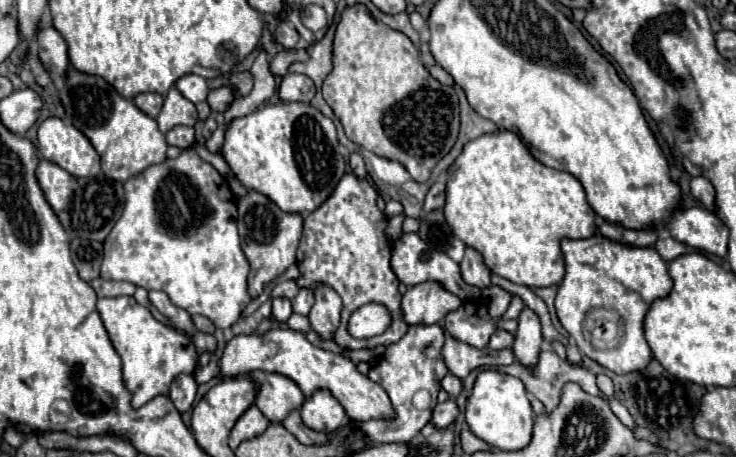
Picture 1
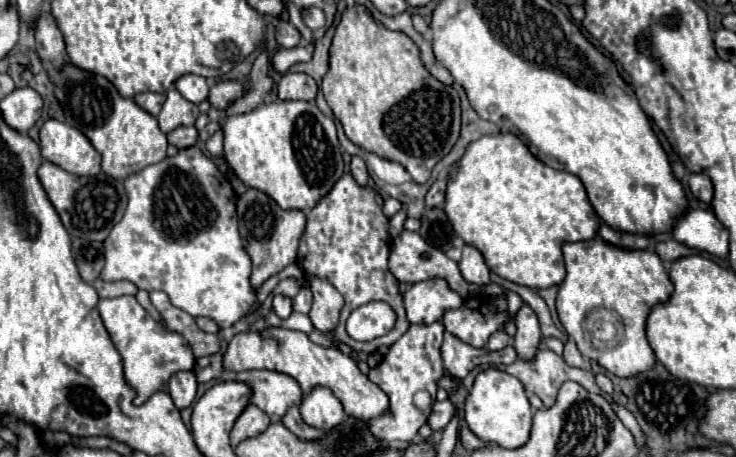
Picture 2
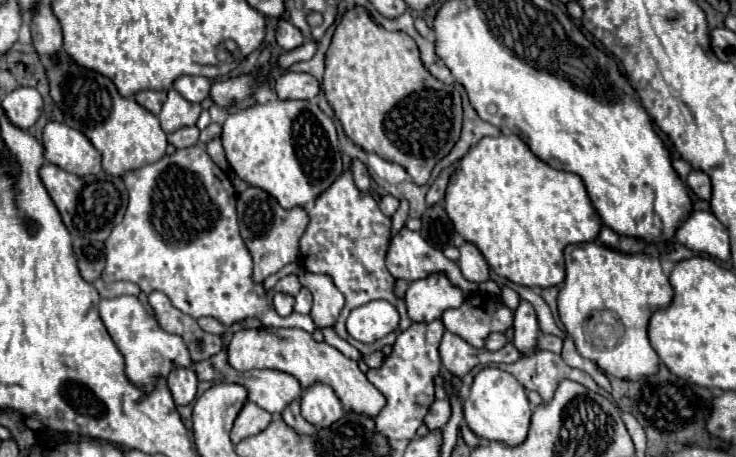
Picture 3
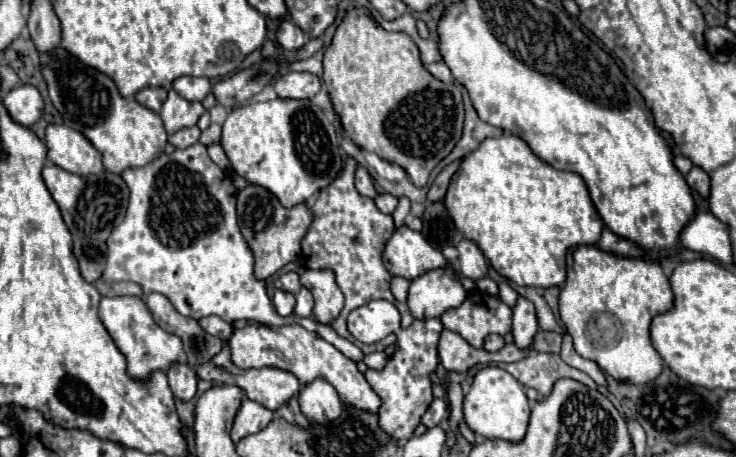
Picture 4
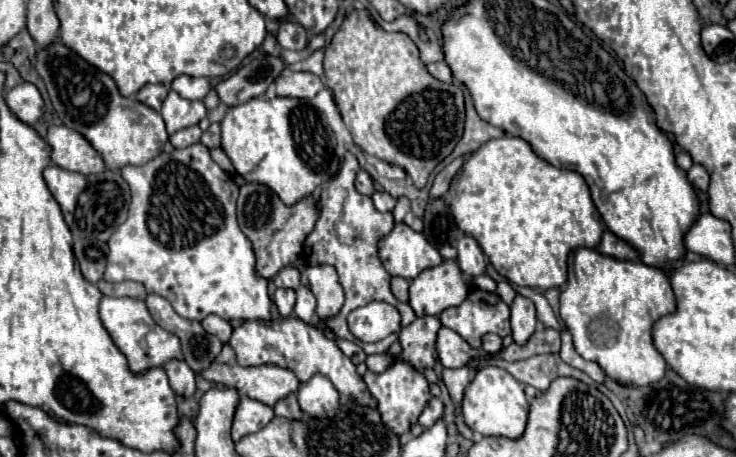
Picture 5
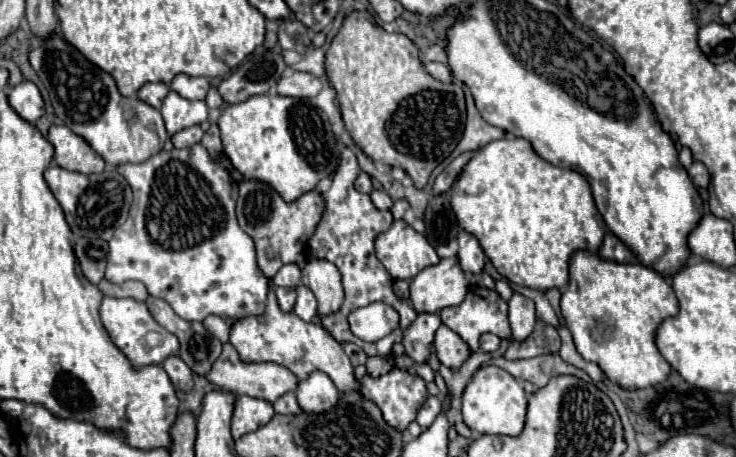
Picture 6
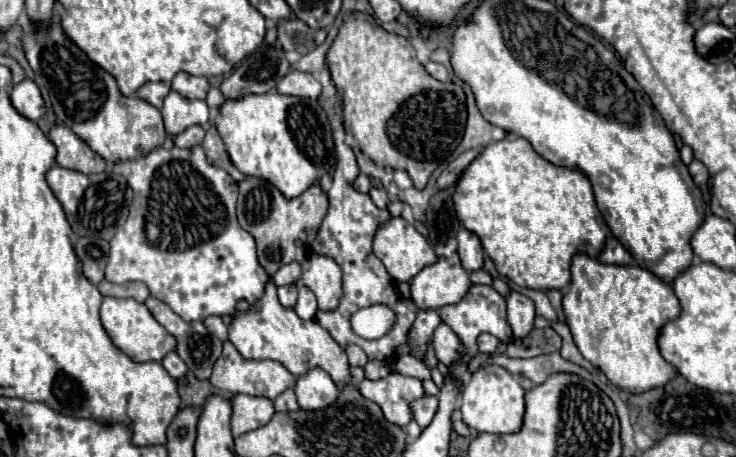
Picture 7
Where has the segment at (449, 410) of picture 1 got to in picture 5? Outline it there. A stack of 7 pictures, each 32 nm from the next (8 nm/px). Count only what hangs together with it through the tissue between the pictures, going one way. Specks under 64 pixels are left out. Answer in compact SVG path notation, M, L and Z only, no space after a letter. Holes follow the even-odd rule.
M432 398L424 412L420 414L418 424L422 424L424 428L432 428L432 424L436 424L436 420L440 418L444 418L444 402L440 398Z

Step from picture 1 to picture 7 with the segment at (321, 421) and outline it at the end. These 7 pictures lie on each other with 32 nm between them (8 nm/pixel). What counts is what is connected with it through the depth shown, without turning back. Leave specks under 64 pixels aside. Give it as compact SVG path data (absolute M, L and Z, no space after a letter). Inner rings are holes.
M320 368L308 370L302 378L298 378L294 390L296 390L296 398L298 398L298 404L302 410L328 408L338 398L336 384Z

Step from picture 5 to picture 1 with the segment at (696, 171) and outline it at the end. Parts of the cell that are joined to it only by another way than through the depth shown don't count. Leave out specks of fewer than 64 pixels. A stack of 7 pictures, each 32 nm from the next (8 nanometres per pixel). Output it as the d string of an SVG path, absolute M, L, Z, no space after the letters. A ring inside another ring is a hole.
M694 178L690 182L690 188L692 188L692 196L696 200L700 200L706 210L710 210L714 214L718 212L718 206L716 206L716 190L714 190L714 186L706 178Z

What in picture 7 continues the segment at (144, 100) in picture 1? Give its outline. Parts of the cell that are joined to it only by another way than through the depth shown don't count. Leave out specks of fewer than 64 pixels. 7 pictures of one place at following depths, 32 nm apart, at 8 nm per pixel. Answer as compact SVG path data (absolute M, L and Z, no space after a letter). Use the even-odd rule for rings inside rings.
M148 82L148 84L144 84L138 92L136 92L136 96L140 96L142 100L146 100L146 102L150 102L152 106L156 106L156 108L162 108L162 100L166 98L166 94L170 92L170 84L166 84L166 82Z

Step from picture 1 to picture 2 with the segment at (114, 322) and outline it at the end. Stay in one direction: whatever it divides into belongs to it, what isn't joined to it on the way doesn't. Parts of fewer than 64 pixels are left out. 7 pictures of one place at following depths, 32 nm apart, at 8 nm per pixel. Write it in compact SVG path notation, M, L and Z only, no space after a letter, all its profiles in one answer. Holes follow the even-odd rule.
M118 296L118 298L102 298L98 300L98 312L102 322L124 360L124 378L128 386L136 392L134 404L144 404L152 394L162 392L168 388L168 380L184 370L192 370L196 364L196 356L192 356L192 348L188 342L160 322L156 322L138 302L134 296Z

